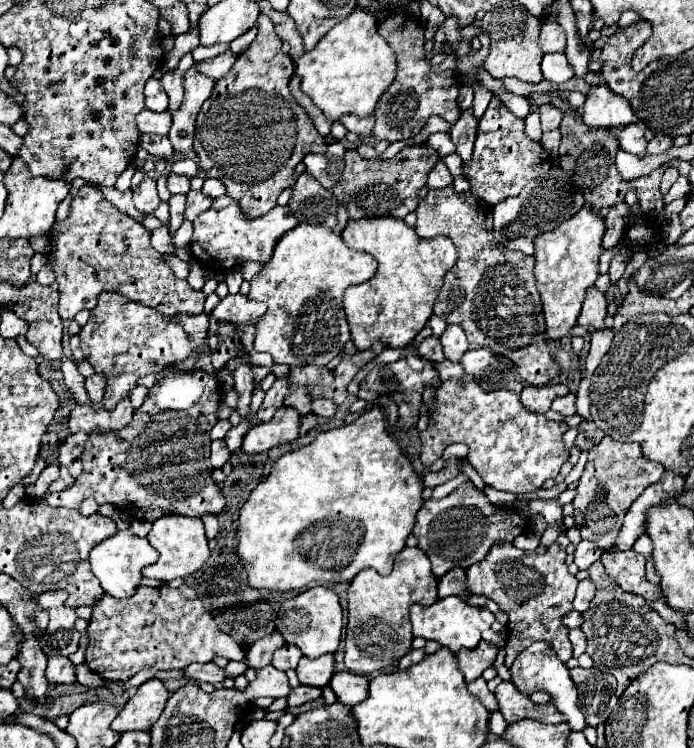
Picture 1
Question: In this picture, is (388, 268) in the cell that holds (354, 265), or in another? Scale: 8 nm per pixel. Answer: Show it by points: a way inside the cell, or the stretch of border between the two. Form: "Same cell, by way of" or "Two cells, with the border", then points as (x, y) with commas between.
Two cells, with the border (343, 240), (345, 244), (349, 245), (349, 248), (371, 254), (378, 264), (372, 278), (369, 278), (369, 280), (362, 284), (349, 286), (345, 291)

